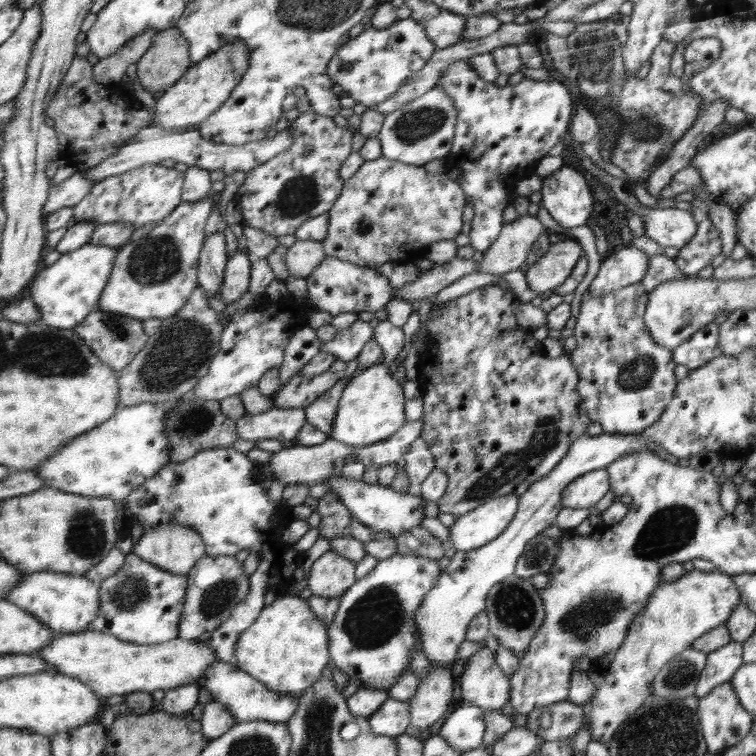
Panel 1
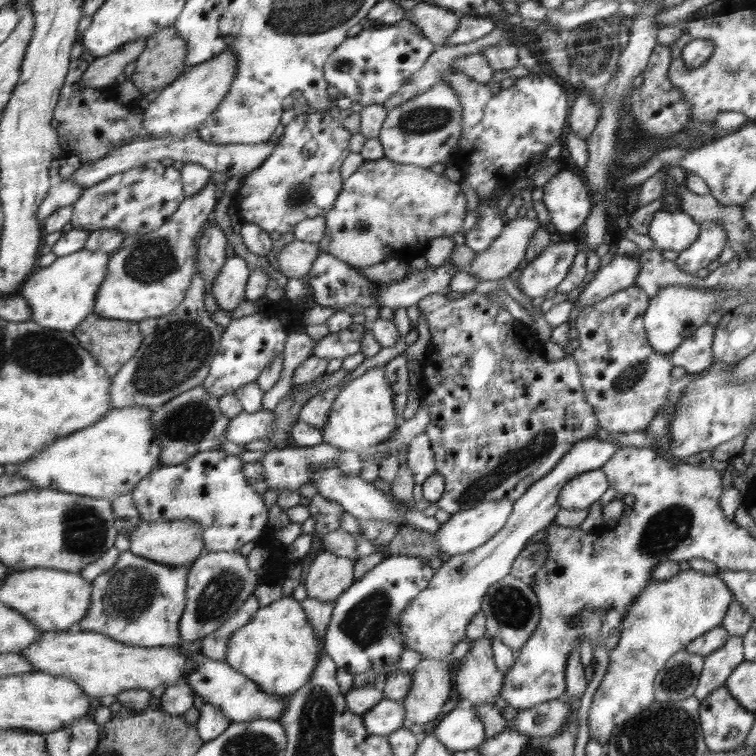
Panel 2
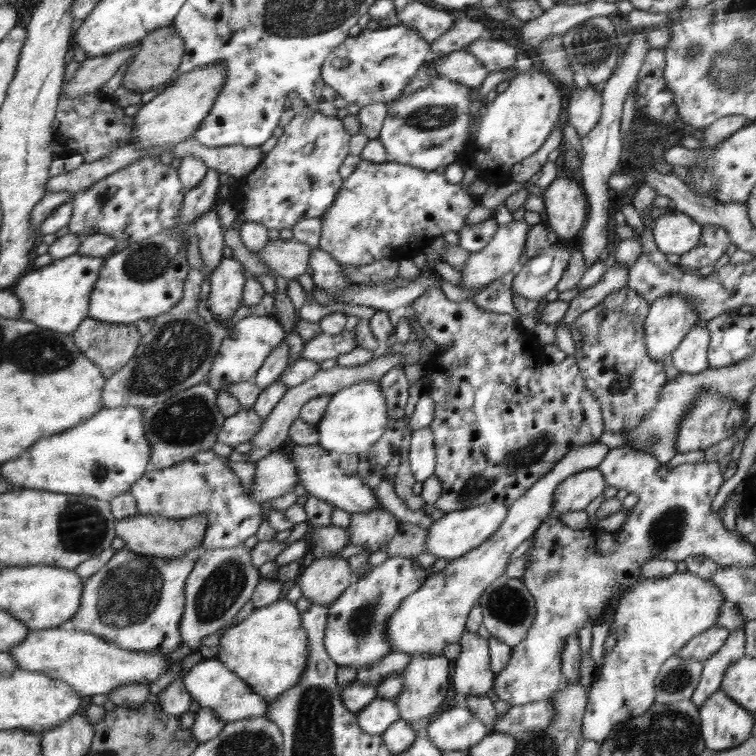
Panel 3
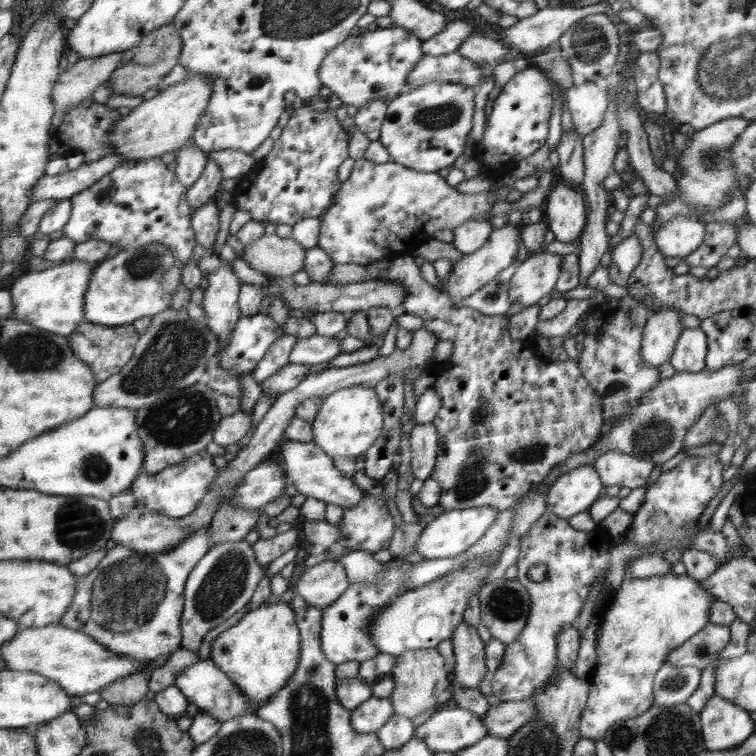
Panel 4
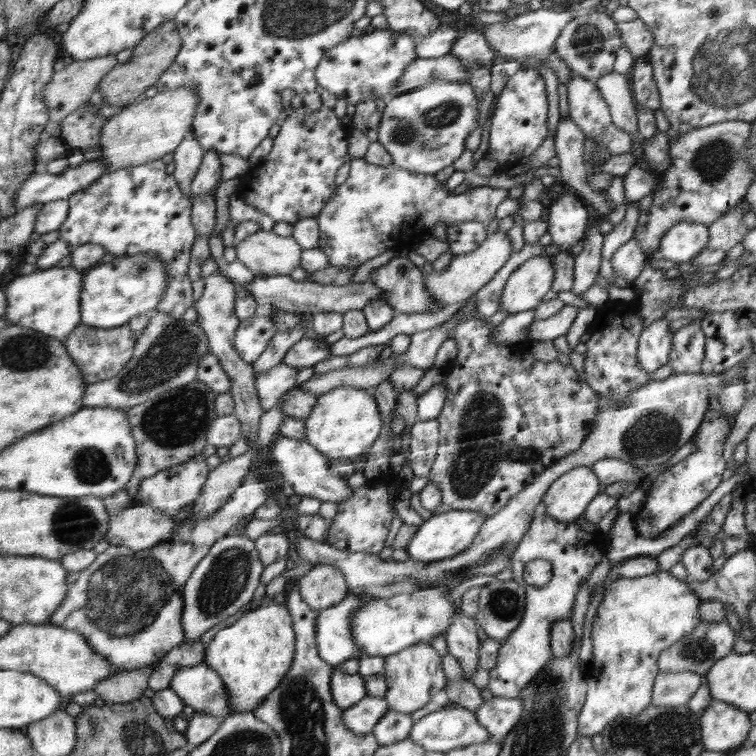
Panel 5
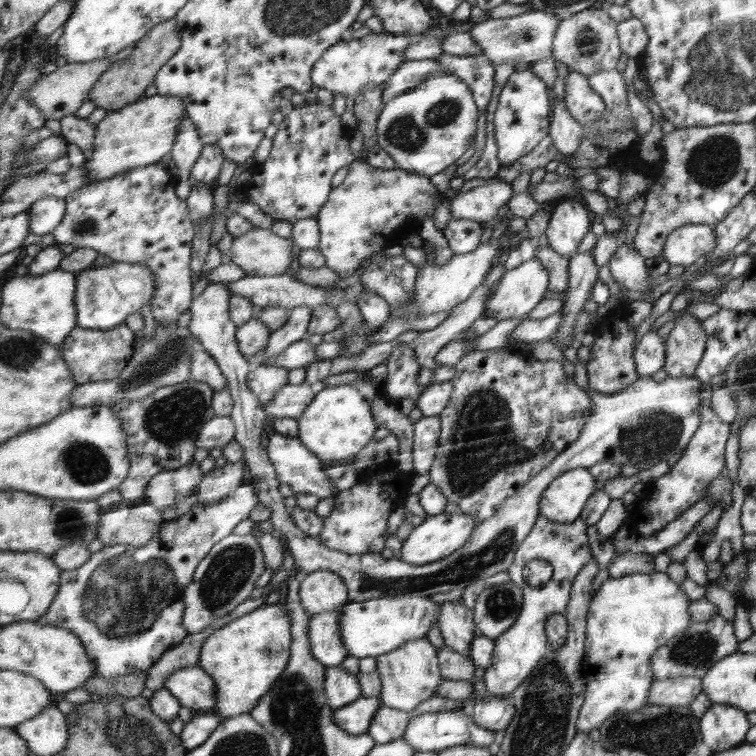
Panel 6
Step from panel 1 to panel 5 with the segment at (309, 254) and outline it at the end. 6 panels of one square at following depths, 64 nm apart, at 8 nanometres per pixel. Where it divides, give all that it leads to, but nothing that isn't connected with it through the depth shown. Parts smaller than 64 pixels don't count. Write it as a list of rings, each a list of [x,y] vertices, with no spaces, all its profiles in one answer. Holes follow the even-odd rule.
[[[258,230],[246,240],[235,243],[236,256],[254,276],[290,275],[301,266],[304,249],[292,237],[282,237],[273,231]]]

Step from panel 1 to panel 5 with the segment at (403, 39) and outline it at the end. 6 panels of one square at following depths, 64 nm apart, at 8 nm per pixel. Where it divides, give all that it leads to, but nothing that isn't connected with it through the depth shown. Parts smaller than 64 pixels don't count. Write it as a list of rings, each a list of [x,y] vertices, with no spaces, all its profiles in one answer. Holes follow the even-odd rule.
[[[392,29],[375,30],[370,33],[349,37],[337,44],[321,60],[317,67],[318,84],[326,91],[345,100],[346,104],[363,103],[372,96],[382,97],[387,104],[395,98],[397,84],[404,74],[406,67],[417,59],[417,45],[412,40],[412,34]]]

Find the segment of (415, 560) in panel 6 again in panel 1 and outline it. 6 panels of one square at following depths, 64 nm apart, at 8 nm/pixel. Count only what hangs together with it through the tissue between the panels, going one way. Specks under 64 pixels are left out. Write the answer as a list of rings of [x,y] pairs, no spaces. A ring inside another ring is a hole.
[[[510,494],[482,502],[466,515],[456,517],[449,529],[448,547],[469,551],[492,542],[509,527],[520,510],[521,495]]]

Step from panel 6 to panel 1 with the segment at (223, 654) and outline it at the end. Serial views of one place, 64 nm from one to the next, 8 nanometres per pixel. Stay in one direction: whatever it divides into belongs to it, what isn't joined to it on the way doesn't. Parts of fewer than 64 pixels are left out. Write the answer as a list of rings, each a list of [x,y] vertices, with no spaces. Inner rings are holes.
[[[284,593],[266,605],[257,622],[242,632],[237,642],[236,658],[236,668],[257,677],[270,689],[296,695],[317,683],[332,659],[329,656],[328,626],[316,617],[306,599]]]

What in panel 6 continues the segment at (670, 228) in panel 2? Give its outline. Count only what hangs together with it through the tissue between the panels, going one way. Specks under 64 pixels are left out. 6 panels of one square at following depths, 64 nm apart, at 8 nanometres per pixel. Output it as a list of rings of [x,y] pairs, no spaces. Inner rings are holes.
[[[687,224],[678,227],[666,239],[665,248],[661,251],[664,260],[670,266],[682,264],[688,266],[700,263],[702,258],[717,250],[717,236],[714,228],[708,224]]]

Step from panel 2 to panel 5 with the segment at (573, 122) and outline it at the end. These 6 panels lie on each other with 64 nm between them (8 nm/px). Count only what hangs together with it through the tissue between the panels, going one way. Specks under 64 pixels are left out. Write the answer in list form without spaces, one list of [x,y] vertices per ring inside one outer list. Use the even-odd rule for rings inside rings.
[[[582,77],[571,78],[568,87],[569,118],[587,137],[608,145],[615,154],[629,153],[632,134],[613,126],[609,108],[598,85]]]

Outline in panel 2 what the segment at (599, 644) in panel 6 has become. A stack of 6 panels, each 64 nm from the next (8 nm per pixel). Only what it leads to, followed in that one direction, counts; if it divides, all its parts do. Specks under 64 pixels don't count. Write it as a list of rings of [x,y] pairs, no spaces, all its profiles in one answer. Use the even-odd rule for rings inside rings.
[[[689,569],[666,581],[654,580],[645,591],[638,596],[634,604],[630,604],[626,618],[622,620],[624,626],[617,645],[609,650],[609,665],[600,682],[588,711],[589,737],[603,745],[612,738],[613,731],[622,723],[628,722],[633,716],[640,715],[653,704],[656,698],[654,680],[658,671],[664,670],[665,664],[678,651],[688,647],[694,639],[700,638],[713,628],[720,627],[722,620],[729,612],[729,606],[734,601],[733,592],[729,585],[716,575],[697,572]]]

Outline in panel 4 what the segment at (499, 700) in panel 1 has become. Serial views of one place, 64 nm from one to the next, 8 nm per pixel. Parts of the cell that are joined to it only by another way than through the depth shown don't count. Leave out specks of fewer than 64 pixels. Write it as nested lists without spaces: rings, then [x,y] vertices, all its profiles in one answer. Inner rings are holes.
[[[462,622],[458,624],[456,634],[450,640],[453,644],[455,656],[454,685],[460,688],[480,688],[482,678],[487,675],[486,661],[484,661],[484,640],[478,635],[476,627]]]

